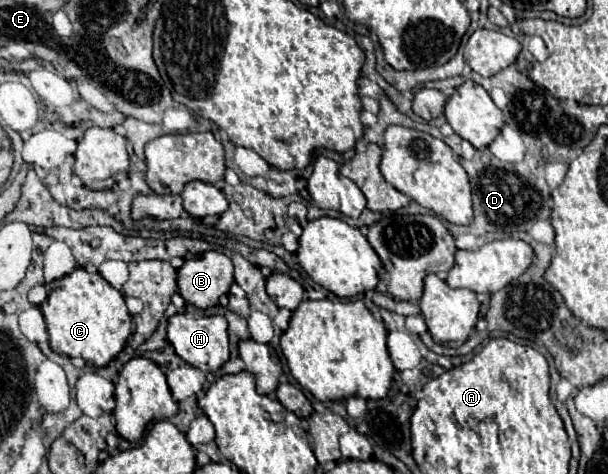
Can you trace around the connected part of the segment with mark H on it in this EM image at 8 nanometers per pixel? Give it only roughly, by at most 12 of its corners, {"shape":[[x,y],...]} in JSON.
{"shape":[[175,314],[167,338],[203,372],[229,360],[227,320]]}

